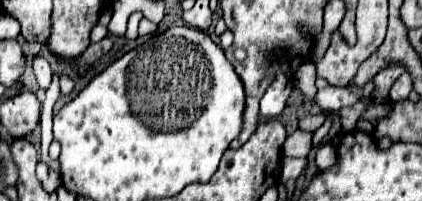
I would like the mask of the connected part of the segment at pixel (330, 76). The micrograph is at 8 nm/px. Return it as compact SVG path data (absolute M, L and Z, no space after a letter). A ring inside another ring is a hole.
M334 32L332 44L326 56L318 62L316 72L320 78L326 78L332 86L348 86L358 66L376 50L378 46L348 46L344 38Z

